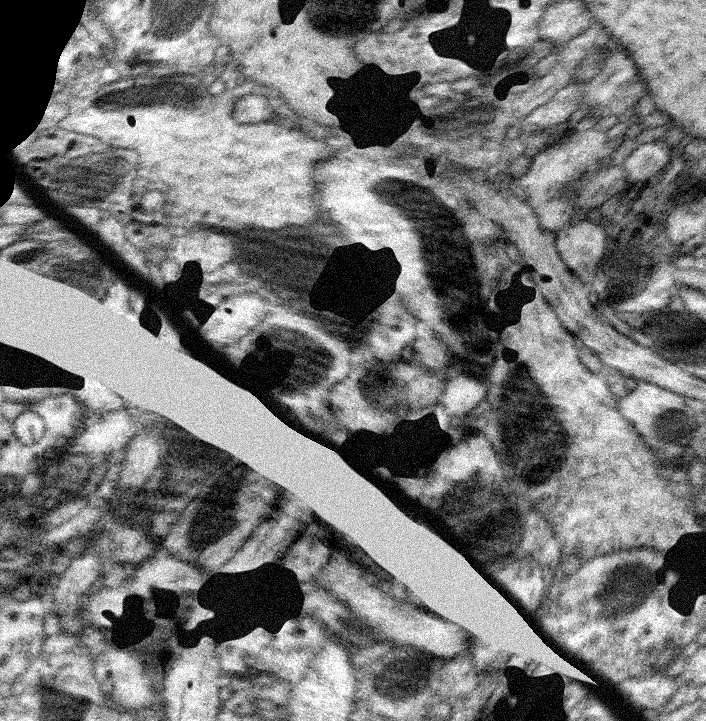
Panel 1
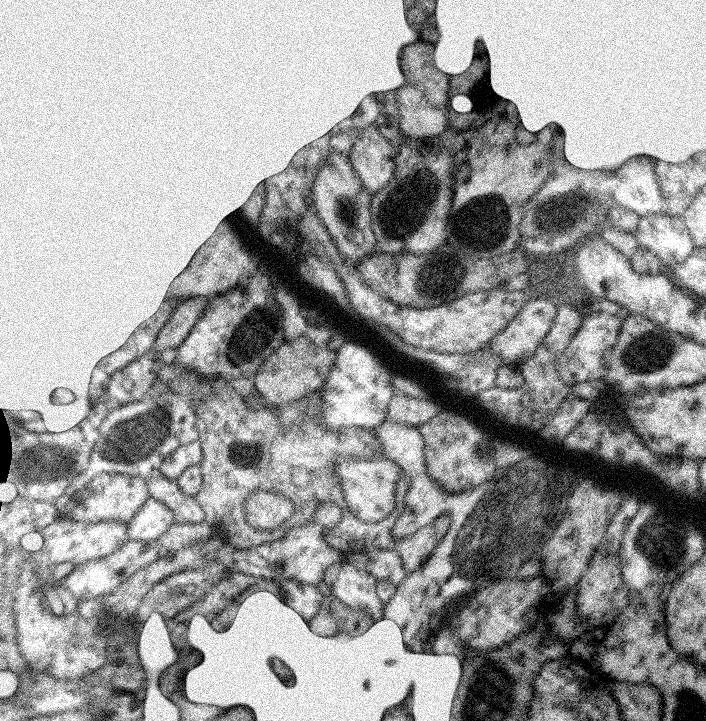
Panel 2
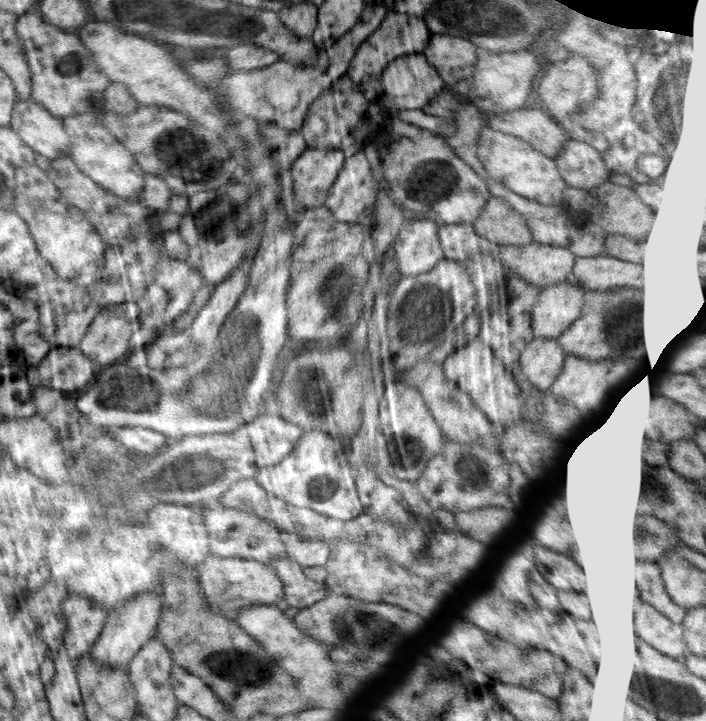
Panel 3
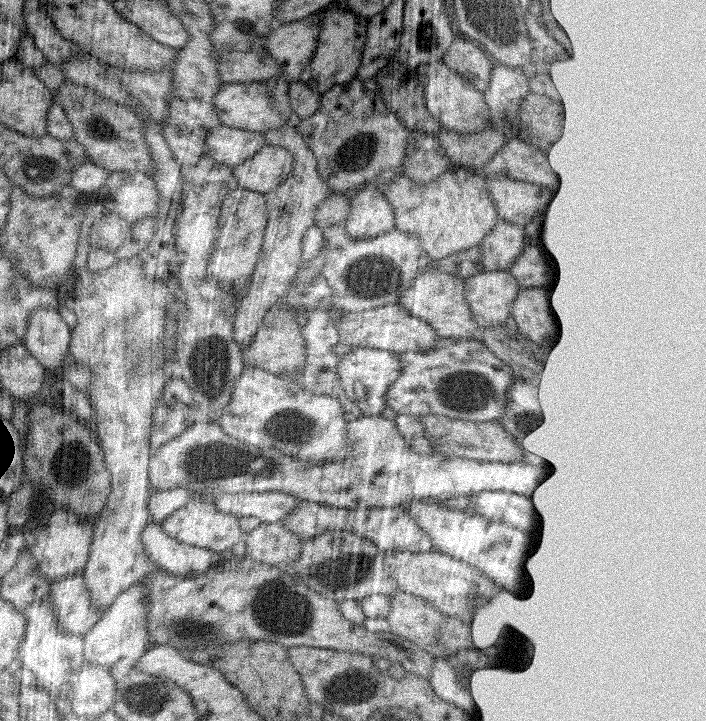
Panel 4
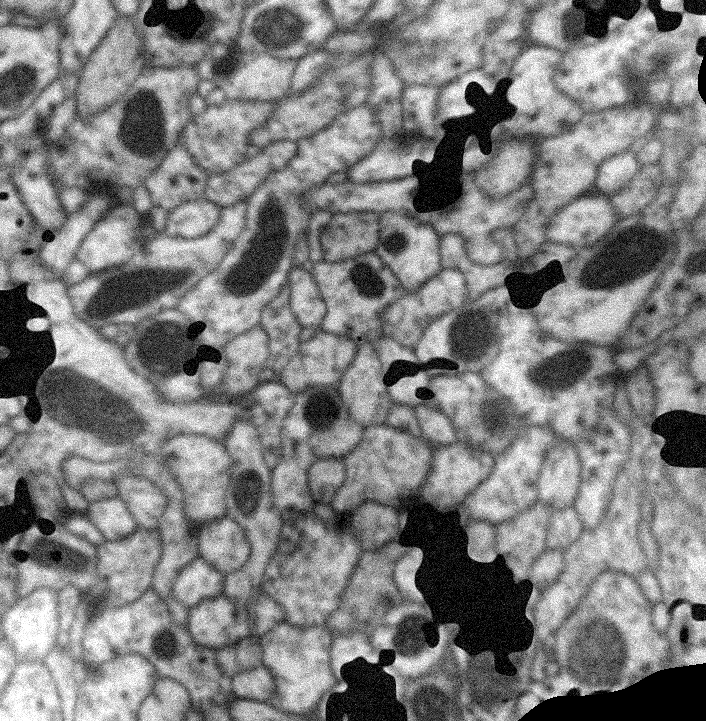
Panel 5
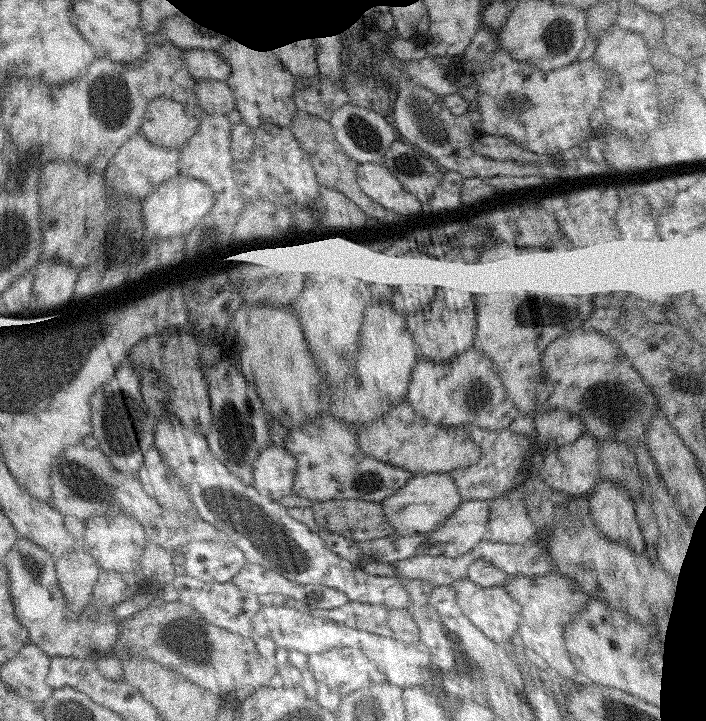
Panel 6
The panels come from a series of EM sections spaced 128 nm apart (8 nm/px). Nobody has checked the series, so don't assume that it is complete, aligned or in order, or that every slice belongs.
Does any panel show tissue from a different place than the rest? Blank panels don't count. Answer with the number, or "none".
1

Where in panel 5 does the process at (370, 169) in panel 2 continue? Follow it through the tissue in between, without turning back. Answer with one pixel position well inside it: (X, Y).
(323, 478)

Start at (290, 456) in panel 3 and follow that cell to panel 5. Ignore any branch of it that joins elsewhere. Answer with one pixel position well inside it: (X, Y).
(228, 300)

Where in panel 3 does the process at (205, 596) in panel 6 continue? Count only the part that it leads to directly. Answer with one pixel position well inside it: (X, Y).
(301, 593)

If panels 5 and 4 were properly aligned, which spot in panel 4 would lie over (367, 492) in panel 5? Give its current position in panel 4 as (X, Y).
(416, 191)

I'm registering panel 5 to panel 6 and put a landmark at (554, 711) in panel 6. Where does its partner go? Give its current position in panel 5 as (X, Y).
(524, 12)

